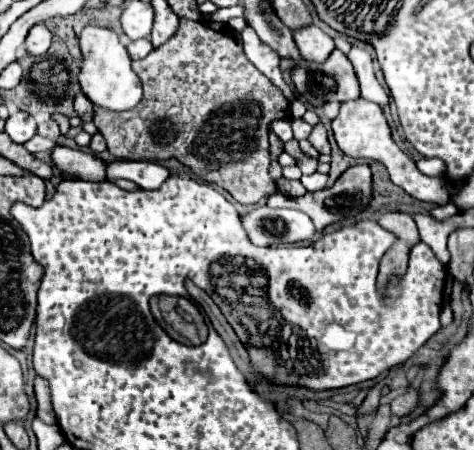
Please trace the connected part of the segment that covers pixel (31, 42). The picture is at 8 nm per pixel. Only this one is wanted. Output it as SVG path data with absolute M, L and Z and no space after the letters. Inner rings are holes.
M34 24L28 32L28 38L26 38L26 44L24 44L24 50L28 54L34 54L34 56L40 56L48 50L52 42L52 32L48 30L46 24Z

